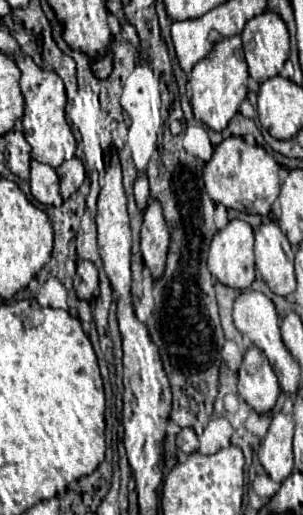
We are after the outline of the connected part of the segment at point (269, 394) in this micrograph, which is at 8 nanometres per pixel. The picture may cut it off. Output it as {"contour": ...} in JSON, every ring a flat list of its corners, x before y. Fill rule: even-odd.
{"contour":[[256,346,244,354,244,362,238,372,238,392,258,414,268,414,276,406,280,384,268,358]]}

